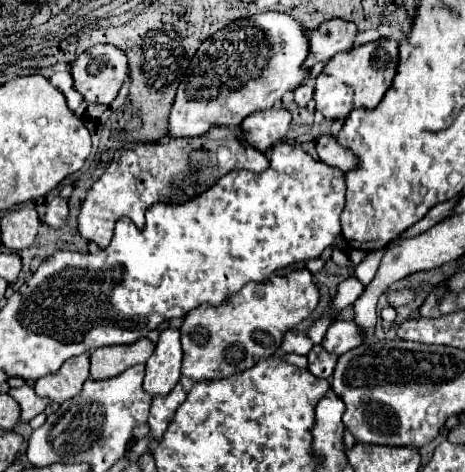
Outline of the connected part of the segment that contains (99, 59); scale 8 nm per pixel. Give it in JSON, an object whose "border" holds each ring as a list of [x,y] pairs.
{"border":[[[94,45],[72,65],[74,87],[92,103],[112,103],[128,77],[128,57],[116,45]]]}

